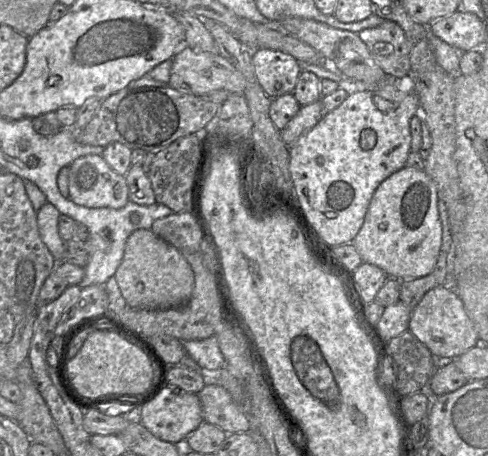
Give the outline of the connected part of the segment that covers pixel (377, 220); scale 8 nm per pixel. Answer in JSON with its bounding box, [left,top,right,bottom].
[352,166,442,279]

